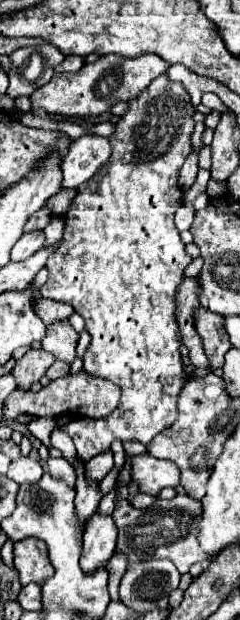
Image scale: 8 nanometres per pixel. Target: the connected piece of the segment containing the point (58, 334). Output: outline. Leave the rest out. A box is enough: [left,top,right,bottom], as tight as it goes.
[42,323,80,363]

